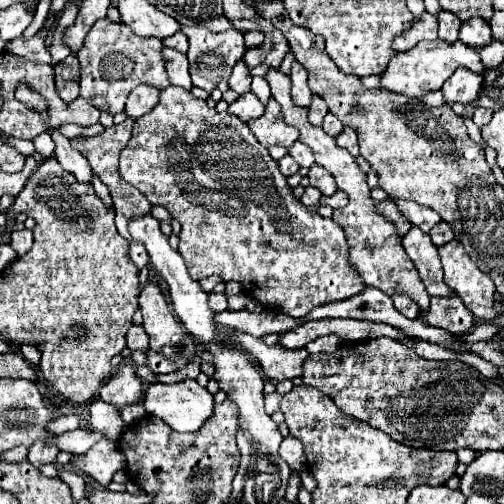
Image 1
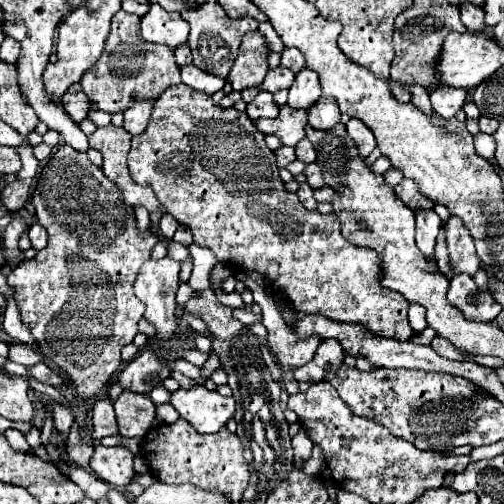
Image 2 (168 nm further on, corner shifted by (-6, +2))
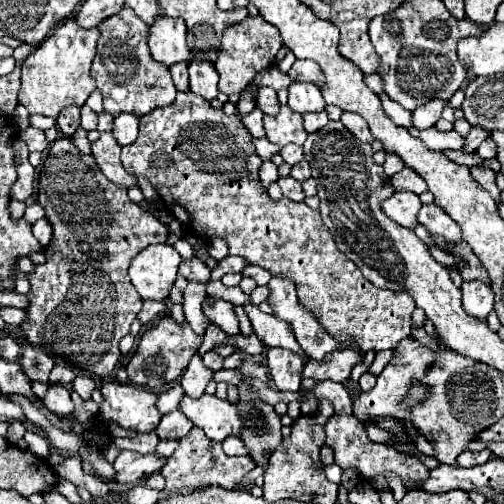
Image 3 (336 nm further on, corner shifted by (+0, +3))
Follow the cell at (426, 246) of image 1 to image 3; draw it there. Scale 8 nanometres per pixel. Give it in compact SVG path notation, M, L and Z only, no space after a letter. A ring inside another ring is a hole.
M395 192L383 204L383 212L389 214L391 220L395 220L397 224L409 230L415 230L419 226L419 220L417 220L419 208L421 208L421 200L413 192Z

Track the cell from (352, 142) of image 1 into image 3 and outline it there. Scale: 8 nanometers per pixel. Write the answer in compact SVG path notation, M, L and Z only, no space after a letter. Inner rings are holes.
M343 112L343 116L341 116L341 122L343 122L343 126L353 134L353 136L357 136L361 142L373 142L373 136L371 136L371 130L369 130L369 126L367 126L367 122L359 116L359 114L351 114L351 112Z

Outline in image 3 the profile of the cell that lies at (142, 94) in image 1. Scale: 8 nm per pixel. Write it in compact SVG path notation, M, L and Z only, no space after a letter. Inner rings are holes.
M123 112L113 122L113 136L121 146L127 146L137 138L137 128L139 128L139 118Z

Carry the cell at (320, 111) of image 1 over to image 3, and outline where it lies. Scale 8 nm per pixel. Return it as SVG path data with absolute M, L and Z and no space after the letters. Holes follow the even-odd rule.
M325 110L303 114L303 120L305 120L305 130L307 130L307 132L317 132L317 130L321 130L321 128L329 122Z

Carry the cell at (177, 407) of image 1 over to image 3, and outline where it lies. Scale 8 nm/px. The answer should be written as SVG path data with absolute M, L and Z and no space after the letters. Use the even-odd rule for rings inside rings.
M185 394L179 402L179 410L217 442L223 442L231 434L237 436L243 426L237 408L229 400L219 400L213 394L203 394L199 400Z

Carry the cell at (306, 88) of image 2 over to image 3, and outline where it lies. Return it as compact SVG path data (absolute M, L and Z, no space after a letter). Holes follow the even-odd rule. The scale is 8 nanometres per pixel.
M291 82L289 84L289 108L293 112L319 112L325 108L321 90L313 82Z

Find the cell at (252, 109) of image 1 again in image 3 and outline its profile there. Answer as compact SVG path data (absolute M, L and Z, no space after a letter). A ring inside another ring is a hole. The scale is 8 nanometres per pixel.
M261 88L257 92L257 108L263 112L263 114L269 114L269 116L277 116L279 112L279 100L277 100L277 94L273 88Z

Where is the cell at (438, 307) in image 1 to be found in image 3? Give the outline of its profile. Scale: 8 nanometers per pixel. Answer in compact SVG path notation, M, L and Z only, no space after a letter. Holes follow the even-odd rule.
M463 282L461 294L463 310L475 318L487 318L495 308L495 294L485 282Z

